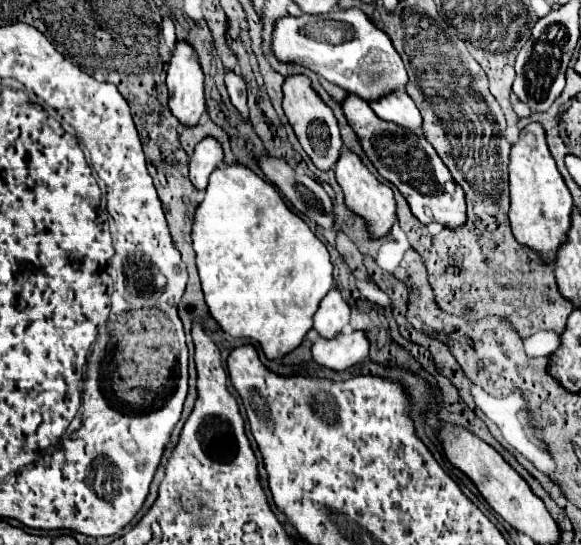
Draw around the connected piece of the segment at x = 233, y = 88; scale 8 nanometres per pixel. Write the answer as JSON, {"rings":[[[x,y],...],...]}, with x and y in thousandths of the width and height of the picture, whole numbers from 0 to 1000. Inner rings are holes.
{"rings":[[[389,130],[389,160],[396,185],[403,196],[417,207],[417,215],[427,215],[427,193],[423,193],[423,145],[403,130]]]}

